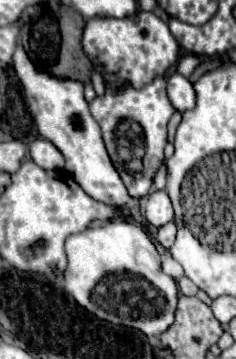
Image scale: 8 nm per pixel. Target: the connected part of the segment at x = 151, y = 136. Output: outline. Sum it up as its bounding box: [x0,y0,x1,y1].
[90,76,174,200]

